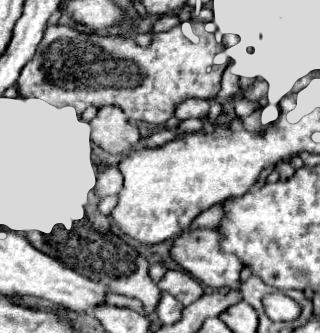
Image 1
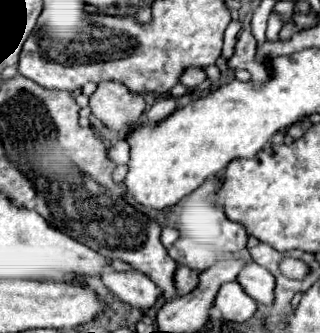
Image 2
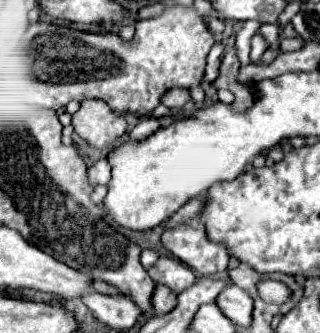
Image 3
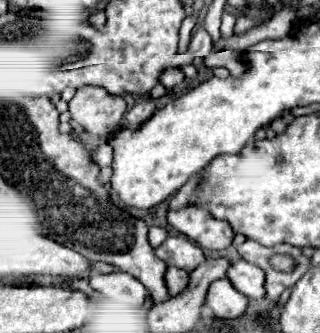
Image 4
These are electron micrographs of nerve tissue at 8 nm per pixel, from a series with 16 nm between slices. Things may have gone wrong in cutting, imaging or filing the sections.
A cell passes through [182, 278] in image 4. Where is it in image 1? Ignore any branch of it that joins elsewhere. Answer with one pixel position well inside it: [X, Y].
[170, 312]

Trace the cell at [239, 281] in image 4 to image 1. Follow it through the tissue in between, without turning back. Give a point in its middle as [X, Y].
[243, 319]

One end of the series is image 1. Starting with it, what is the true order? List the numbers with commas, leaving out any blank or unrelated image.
1, 3, 2, 4

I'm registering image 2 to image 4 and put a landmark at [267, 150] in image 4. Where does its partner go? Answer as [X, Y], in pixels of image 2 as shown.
[285, 155]

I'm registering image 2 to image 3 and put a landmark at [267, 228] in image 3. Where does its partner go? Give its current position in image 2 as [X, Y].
[286, 205]

